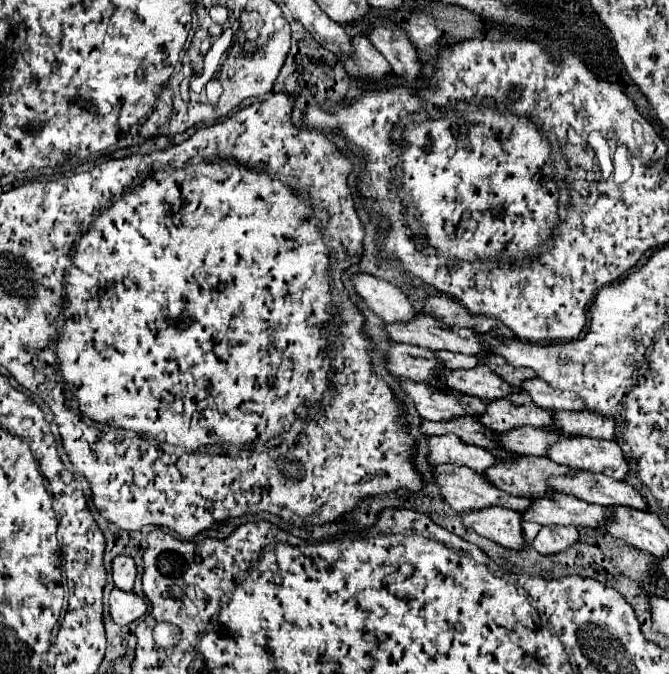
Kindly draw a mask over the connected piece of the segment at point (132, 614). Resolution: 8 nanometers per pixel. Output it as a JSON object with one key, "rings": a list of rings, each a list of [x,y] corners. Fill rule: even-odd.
{"rings":[[[119,588],[111,590],[111,594],[109,594],[109,614],[111,614],[115,624],[127,626],[133,620],[141,618],[145,614],[145,610],[147,610],[145,602],[139,596],[135,596],[133,592],[125,592],[125,590],[119,590]]]}

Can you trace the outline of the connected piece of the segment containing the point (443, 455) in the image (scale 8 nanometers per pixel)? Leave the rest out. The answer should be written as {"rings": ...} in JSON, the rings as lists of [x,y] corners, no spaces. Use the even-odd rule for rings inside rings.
{"rings":[[[427,436],[429,442],[429,462],[431,464],[455,464],[455,466],[467,466],[475,472],[483,472],[493,464],[495,456],[485,450],[477,448],[473,444],[465,444],[459,440],[459,436]]]}

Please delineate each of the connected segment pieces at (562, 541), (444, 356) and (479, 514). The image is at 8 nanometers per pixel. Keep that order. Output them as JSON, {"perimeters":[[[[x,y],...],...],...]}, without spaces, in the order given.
{"perimeters":[[[[541,526],[537,538],[533,540],[533,548],[539,554],[555,554],[577,542],[579,534],[573,526]]],[[[437,350],[435,352],[445,368],[473,368],[477,366],[477,356],[471,354],[459,354],[459,352],[449,352],[449,350]]],[[[479,508],[461,514],[461,520],[467,528],[477,534],[505,546],[505,548],[523,548],[525,540],[521,536],[521,516],[507,508]]]]}

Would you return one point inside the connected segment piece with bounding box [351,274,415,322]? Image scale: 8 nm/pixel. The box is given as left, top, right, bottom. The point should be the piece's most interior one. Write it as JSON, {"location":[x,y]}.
{"location":[384,299]}

